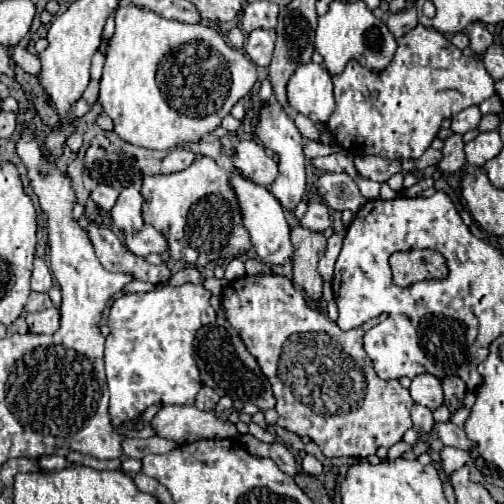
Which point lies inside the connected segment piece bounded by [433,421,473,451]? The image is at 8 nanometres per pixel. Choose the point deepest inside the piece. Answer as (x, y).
(450, 434)

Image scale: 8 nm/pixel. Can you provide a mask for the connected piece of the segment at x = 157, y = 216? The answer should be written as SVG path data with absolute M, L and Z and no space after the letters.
M201 157L193 161L187 169L179 173L169 173L169 175L153 175L143 179L143 221L153 225L157 231L161 231L169 243L169 255L173 261L181 261L185 265L193 265L197 269L207 267L213 261L221 259L235 259L243 257L253 245L249 239L247 229L243 227L241 219L241 207L235 195L235 189L229 181L229 173L219 167L211 157Z

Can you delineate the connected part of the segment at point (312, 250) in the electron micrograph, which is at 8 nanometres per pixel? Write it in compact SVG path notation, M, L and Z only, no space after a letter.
M295 225L291 229L291 243L295 247L293 283L303 287L311 299L319 299L323 279L317 271L317 263L327 249L327 239L323 233L309 231L301 225Z

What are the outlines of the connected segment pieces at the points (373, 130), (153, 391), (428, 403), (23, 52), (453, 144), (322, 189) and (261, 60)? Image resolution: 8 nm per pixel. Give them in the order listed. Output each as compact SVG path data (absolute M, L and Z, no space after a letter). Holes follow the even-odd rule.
M417 25L397 39L397 51L385 69L371 71L357 59L351 59L343 73L333 75L337 107L327 121L327 129L333 133L337 145L353 155L381 155L395 161L419 159L437 137L443 119L449 119L465 107L479 105L489 99L495 93L493 83L495 81L485 71L481 59L463 55L439 31Z
M185 283L181 286L165 285L162 288L157 288L146 293L129 293L129 295L123 295L119 297L113 305L111 305L111 311L109 311L109 329L111 333L107 335L107 343L105 343L105 371L107 371L107 383L109 383L109 393L111 393L111 403L109 403L109 413L111 413L111 419L115 423L123 423L131 417L135 417L139 411L147 409L149 405L153 403L181 403L181 405L193 405L193 397L195 393L199 391L201 387L201 379L199 379L199 369L193 361L193 339L195 339L195 333L199 327L203 327L205 323L211 323L215 319L215 309L211 307L209 303L211 299L211 293L199 283L199 285L193 285L193 283ZM137 375L137 381L133 383L131 377Z
M423 373L423 375L417 375L413 381L411 381L411 397L415 403L421 403L429 409L437 409L441 403L443 403L443 391L441 391L441 383L435 375L429 375L429 373Z
M17 43L17 45L11 47L11 57L13 57L13 61L15 61L23 71L27 71L27 73L31 73L31 75L37 75L37 71L41 69L39 59L37 59L35 55L31 55L31 53L23 47L23 43Z
M451 135L441 153L443 153L443 159L439 161L439 169L441 171L447 171L447 173L455 173L455 171L461 171L465 167L465 153L463 153L463 139L461 135Z
M323 173L317 179L317 193L335 211L349 209L357 213L365 203L365 197L359 193L357 185L347 173Z
M255 29L249 33L247 43L245 43L245 51L249 55L249 59L259 65L259 67L269 67L271 57L273 57L273 49L275 49L275 41L277 41L277 33L275 29L263 31L263 29Z

